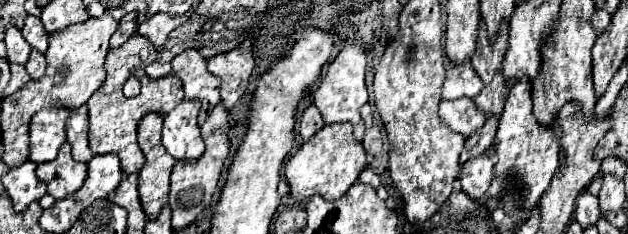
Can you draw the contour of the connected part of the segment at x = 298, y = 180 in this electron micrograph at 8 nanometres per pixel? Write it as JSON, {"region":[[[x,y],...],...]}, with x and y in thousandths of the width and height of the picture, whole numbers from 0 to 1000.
{"region":[[[559,526],[518,534],[505,577],[486,603],[482,628],[454,697],[454,756],[463,799],[463,842],[482,876],[498,833],[511,833],[521,859],[537,859],[568,774],[568,756],[581,722],[581,697],[581,637],[575,603],[562,594]]]}

